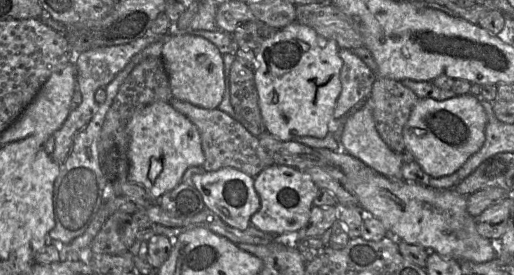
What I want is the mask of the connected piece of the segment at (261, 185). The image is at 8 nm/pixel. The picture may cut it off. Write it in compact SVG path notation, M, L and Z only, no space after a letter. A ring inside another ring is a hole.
M272 165L254 177L254 188L260 198L260 208L250 219L251 226L272 235L285 235L304 227L309 218L318 187L302 170Z

